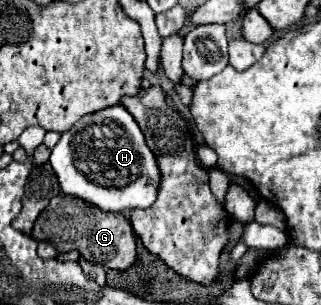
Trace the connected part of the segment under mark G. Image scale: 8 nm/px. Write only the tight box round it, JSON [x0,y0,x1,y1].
[32,194,136,270]

